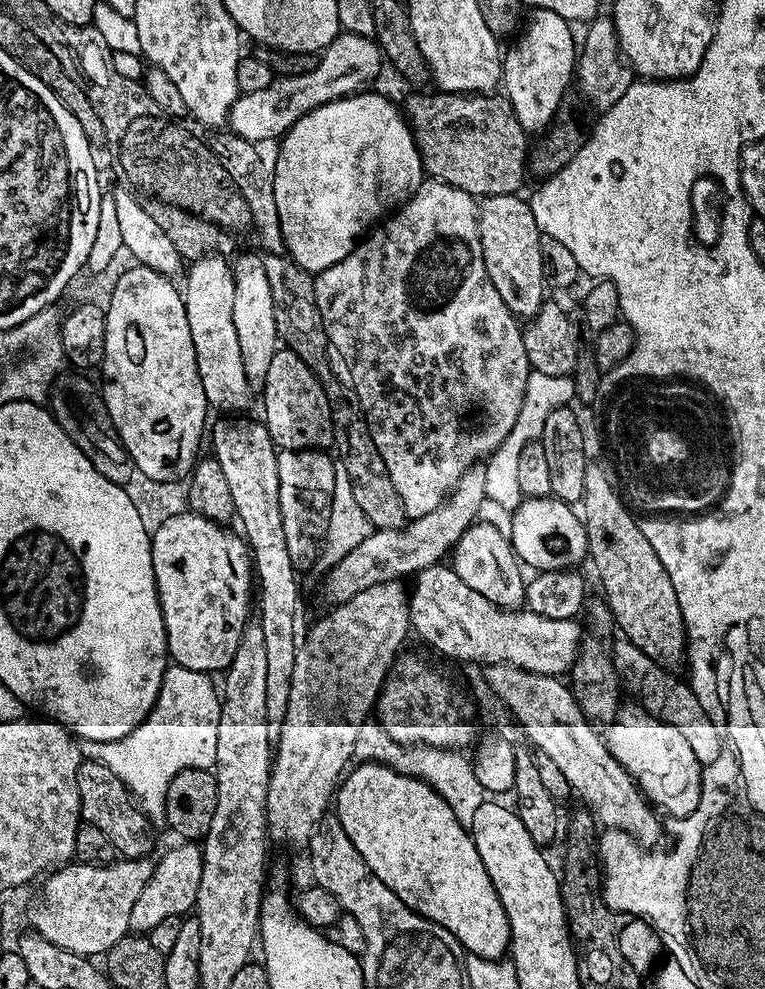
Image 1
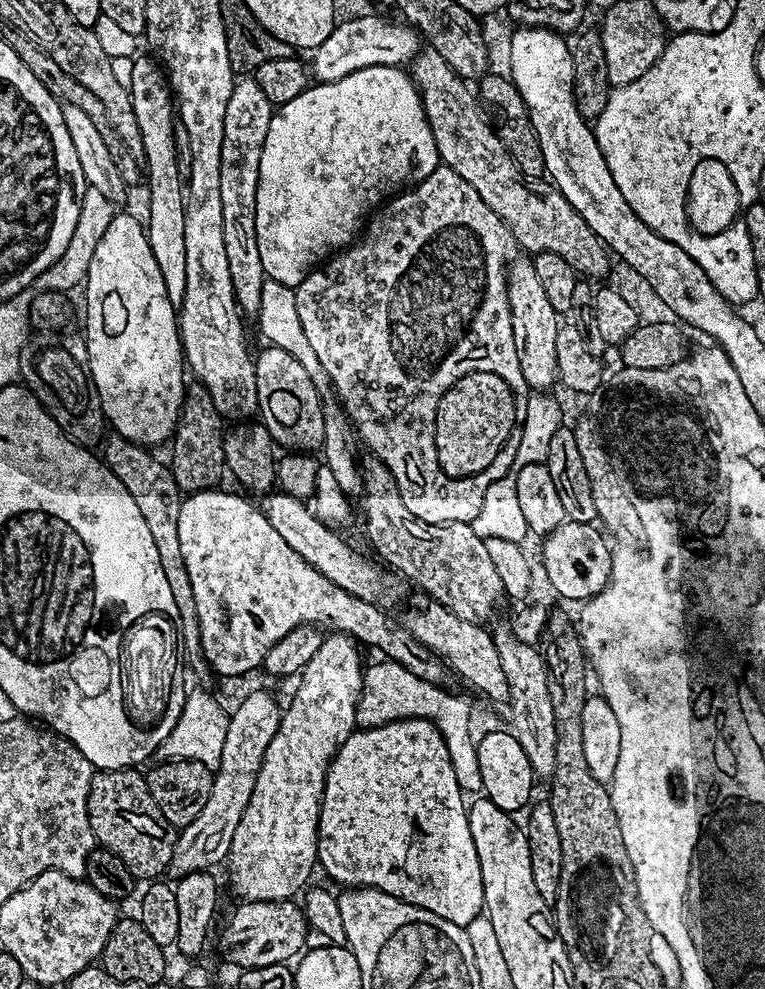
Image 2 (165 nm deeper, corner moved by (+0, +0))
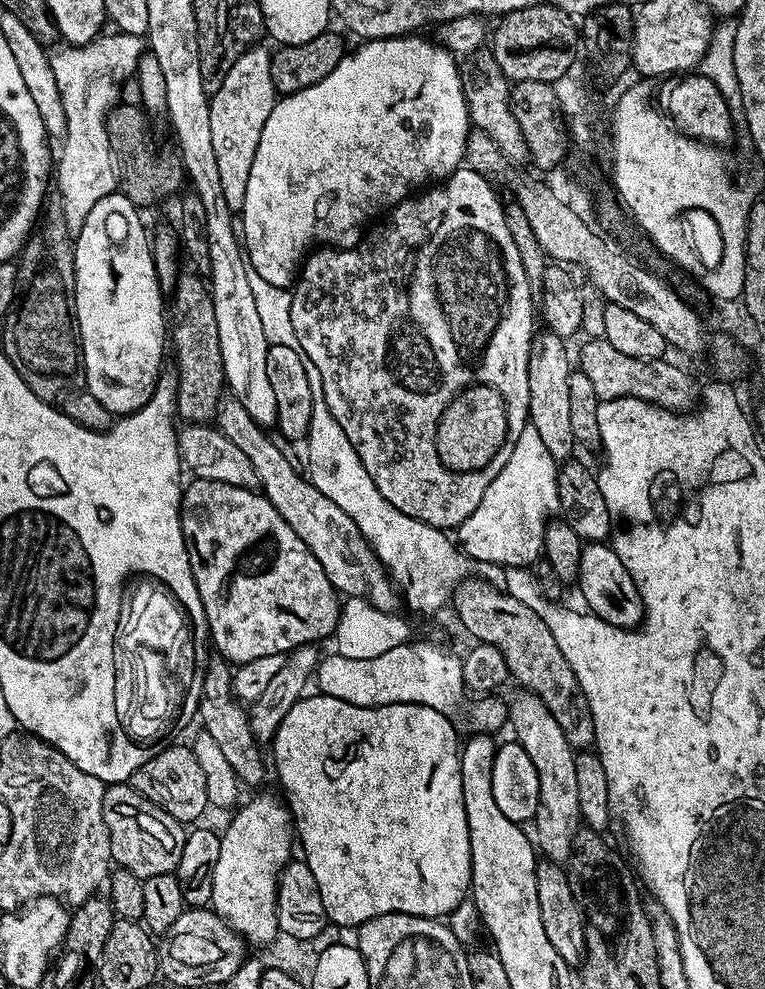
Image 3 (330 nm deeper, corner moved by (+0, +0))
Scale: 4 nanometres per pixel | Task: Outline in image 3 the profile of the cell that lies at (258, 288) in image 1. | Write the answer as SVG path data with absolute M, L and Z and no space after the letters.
M253 46L248 48L238 58L238 62L230 68L230 74L226 74L226 78L222 82L222 86L218 86L216 92L211 93L208 105L210 106L210 138L214 142L214 158L218 161L218 178L222 182L222 194L226 194L226 202L233 213L243 213L244 203L246 202L246 184L250 182L250 166L254 166L254 154L258 154L258 138L262 138L262 126L266 126L266 118L270 118L270 110L274 110L278 99L278 93L274 86L274 78L270 74L270 66L272 65L272 52L264 49L264 46Z

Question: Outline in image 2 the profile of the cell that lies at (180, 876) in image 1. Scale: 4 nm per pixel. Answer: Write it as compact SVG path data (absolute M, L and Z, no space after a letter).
M252 692L240 705L231 709L226 726L226 743L222 745L222 762L215 769L213 785L205 806L199 811L194 822L179 829L174 846L171 871L177 877L191 872L203 872L211 869L211 864L223 865L228 858L230 842L234 842L234 830L238 830L238 822L246 810L246 802L250 802L250 794L254 794L254 782L258 778L258 770L262 766L262 758L266 754L266 746L270 746L270 738L278 734L278 726L282 715L282 705L275 695L268 692Z

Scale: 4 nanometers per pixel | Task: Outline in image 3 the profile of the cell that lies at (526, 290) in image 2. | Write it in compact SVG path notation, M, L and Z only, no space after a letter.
M549 330L537 331L532 337L532 357L528 363L528 381L530 382L530 402L528 419L538 430L546 450L556 461L564 462L577 451L574 426L570 426L570 374L573 365L568 365L568 352L564 349L566 340Z

